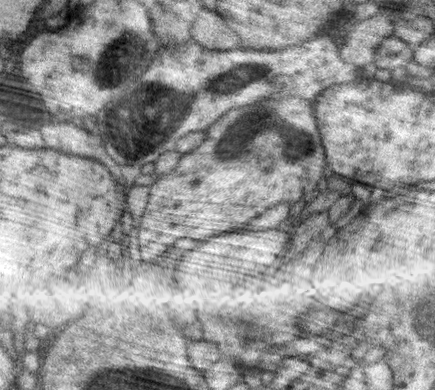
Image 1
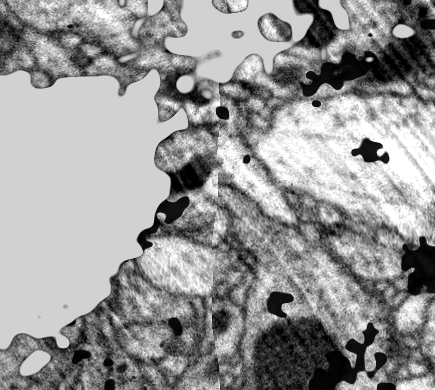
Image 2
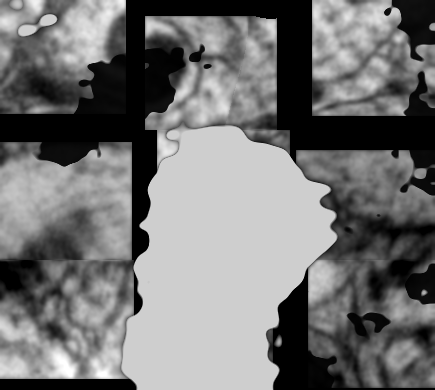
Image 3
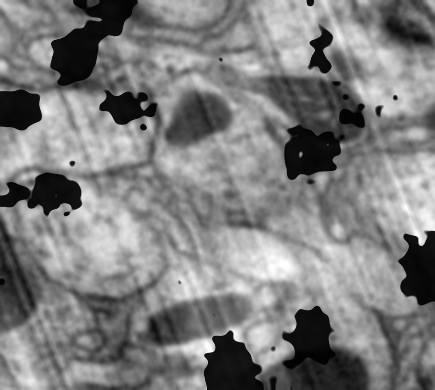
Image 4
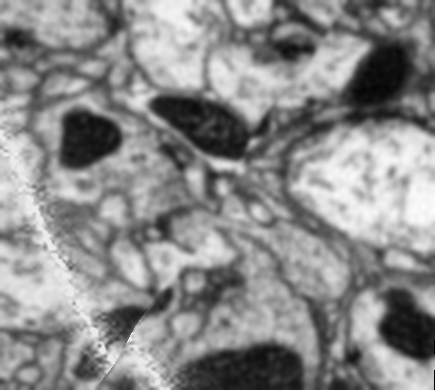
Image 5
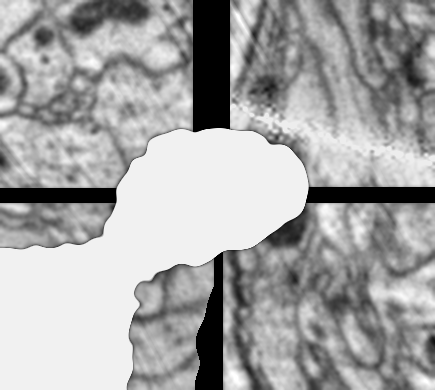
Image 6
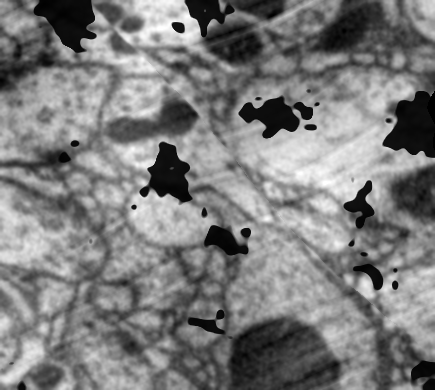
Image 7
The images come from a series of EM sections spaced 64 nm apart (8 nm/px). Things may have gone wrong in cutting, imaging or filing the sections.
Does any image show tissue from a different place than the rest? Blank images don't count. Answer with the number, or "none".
6

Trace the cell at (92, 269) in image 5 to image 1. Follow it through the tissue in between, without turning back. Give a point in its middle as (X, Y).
(310, 229)

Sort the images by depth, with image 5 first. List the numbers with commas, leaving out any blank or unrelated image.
5, 4, 1, 7, 2, 3

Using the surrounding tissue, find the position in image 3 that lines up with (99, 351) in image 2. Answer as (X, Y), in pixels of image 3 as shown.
(368, 383)

